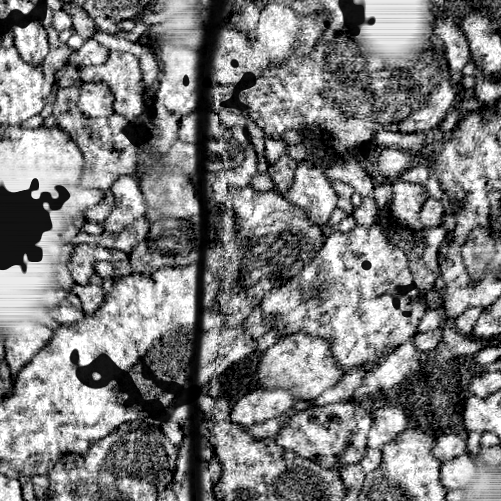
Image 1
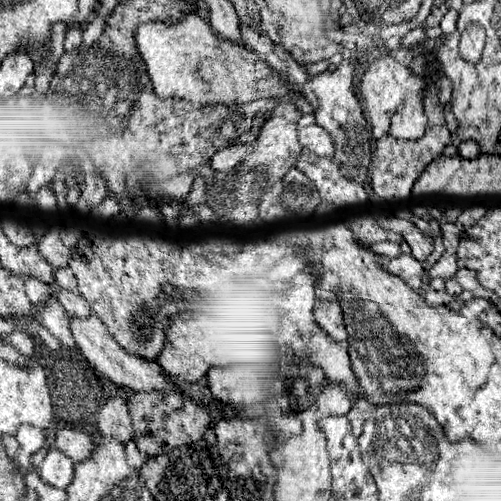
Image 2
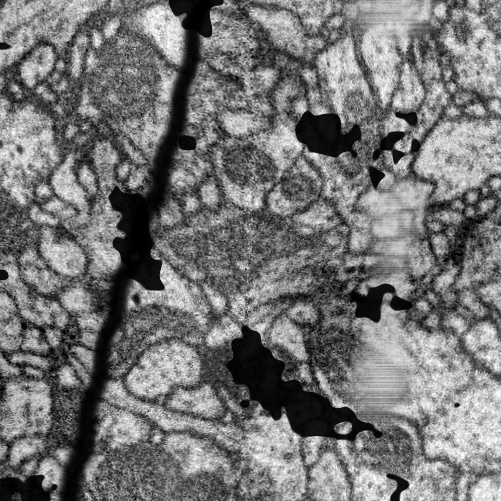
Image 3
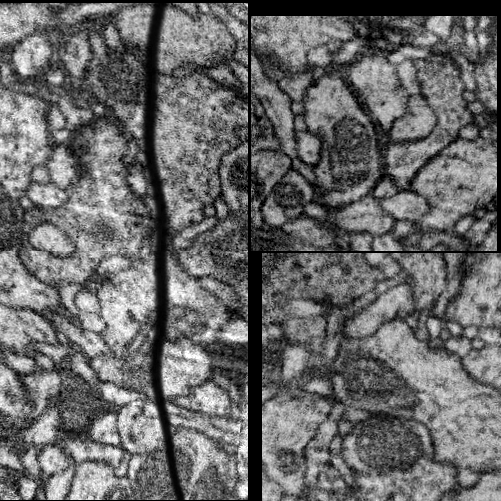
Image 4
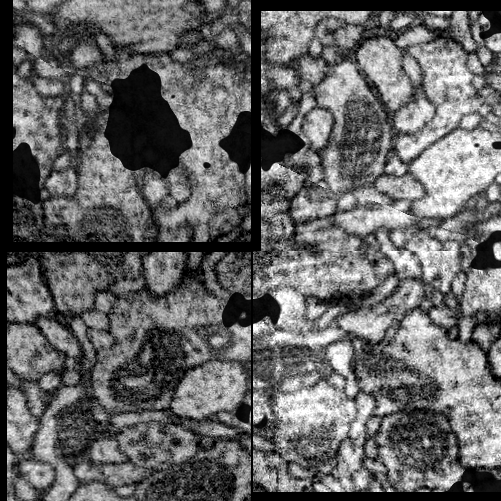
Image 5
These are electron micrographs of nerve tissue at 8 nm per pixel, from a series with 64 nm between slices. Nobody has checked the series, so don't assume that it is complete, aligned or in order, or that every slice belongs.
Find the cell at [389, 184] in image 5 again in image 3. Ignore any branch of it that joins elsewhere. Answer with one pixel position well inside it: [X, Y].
[414, 194]

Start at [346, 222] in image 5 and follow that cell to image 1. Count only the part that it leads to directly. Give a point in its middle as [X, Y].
[98, 212]

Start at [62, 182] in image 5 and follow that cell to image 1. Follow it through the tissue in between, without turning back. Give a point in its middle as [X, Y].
[431, 213]

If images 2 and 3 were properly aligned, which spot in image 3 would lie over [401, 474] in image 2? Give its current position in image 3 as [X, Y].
[376, 482]

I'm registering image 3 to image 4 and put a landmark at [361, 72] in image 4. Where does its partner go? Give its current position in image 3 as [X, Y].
[364, 38]

